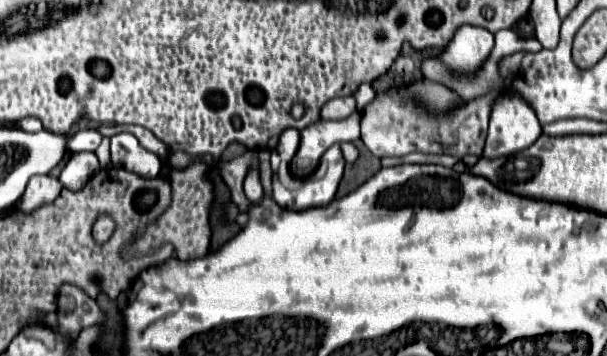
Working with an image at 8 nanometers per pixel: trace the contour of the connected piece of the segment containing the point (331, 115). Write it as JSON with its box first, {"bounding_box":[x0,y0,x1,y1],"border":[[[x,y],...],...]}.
{"bounding_box":[321,97,357,119],"border":[[[335,97],[323,105],[321,119],[345,119],[357,109],[353,97]]]}

